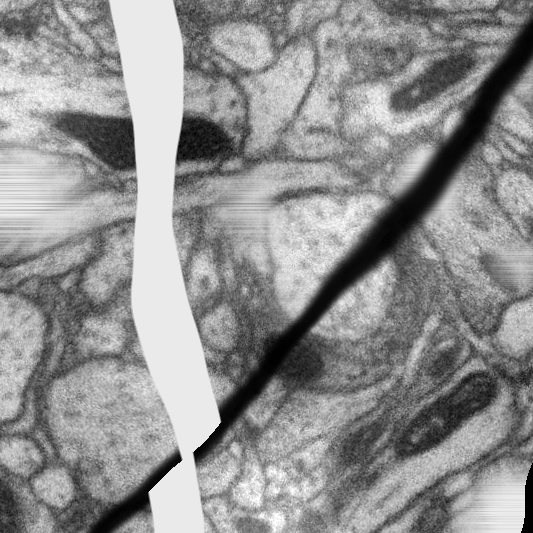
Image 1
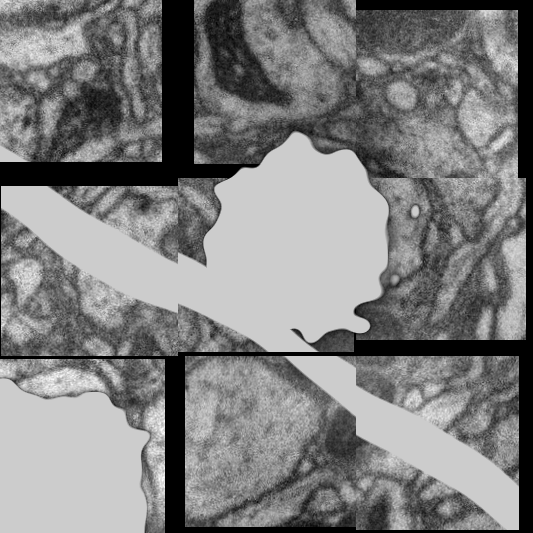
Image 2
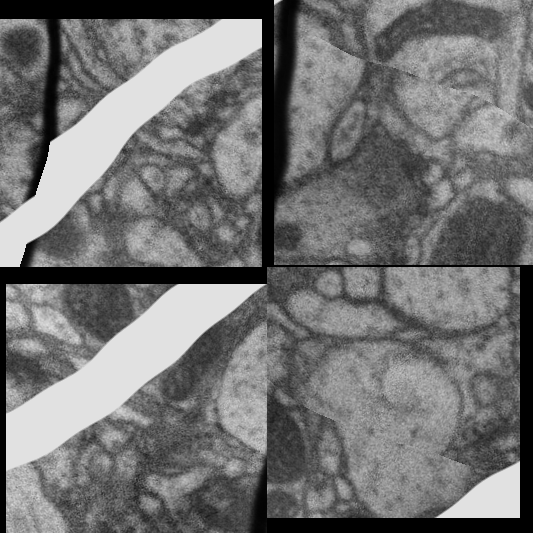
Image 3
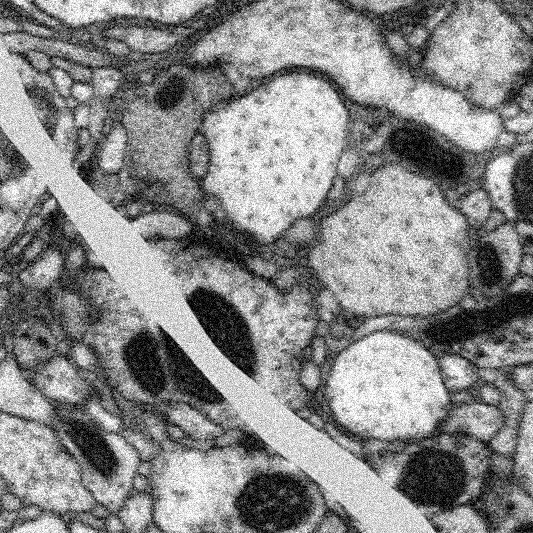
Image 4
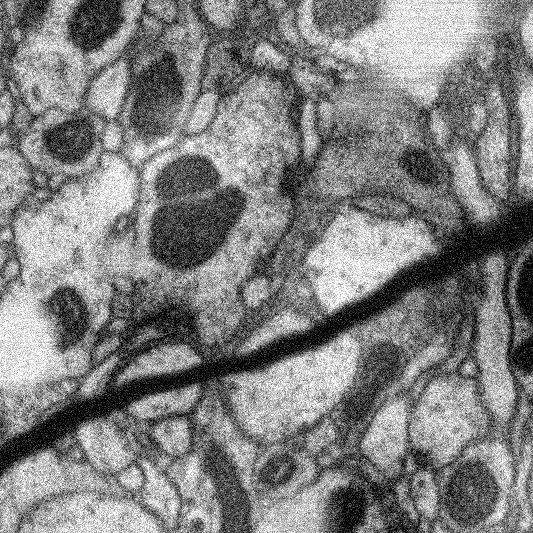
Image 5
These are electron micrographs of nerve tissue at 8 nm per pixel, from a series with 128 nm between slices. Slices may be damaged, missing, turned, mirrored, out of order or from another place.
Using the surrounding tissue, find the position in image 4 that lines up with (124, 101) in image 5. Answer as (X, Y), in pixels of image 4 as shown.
(69, 415)

